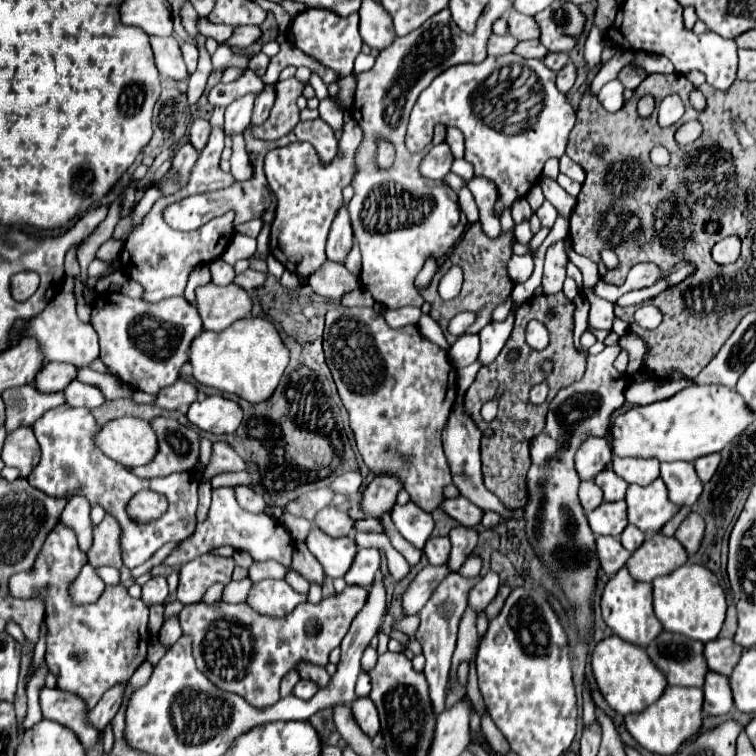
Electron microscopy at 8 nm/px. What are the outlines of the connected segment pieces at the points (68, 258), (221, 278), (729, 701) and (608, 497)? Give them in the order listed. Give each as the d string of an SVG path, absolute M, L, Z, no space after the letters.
M79 243L73 245L67 255L65 255L65 273L67 275L73 275L73 277L79 277L79 261L77 261L77 249L79 249Z
M215 259L213 263L209 263L209 271L211 271L211 283L215 285L229 285L235 279L233 267L223 259Z
M709 671L705 677L703 693L705 693L703 711L709 715L715 715L715 717L727 715L735 705L733 695L731 695L729 677L725 677L725 675L717 675L717 673Z
M611 469L601 471L601 475L597 475L595 483L601 487L605 501L621 501L625 497L627 483L621 477L617 477Z

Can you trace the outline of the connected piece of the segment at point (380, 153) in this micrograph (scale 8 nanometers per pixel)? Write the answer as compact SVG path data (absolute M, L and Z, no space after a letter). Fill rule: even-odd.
M377 139L377 155L375 155L375 165L381 169L391 169L393 159L395 159L395 147L391 145L389 139Z

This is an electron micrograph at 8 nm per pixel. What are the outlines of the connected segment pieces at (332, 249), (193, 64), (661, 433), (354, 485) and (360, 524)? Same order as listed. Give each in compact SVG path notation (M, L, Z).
M343 205L331 223L331 231L327 239L327 259L343 263L351 245L353 245L353 231L351 231L347 207Z
M181 43L181 53L183 53L183 59L185 59L185 65L187 65L187 73L191 75L195 69L197 69L197 47L195 45L189 45L189 43Z
M717 385L685 387L677 395L661 403L633 407L621 413L609 429L609 445L617 457L659 459L661 463L695 461L697 457L721 451L751 421L753 413L745 407L743 399L735 393L735 389Z
M351 471L351 473L343 473L339 477L335 477L329 485L335 493L343 493L343 495L355 495L361 487L361 475L359 471Z
M357 519L357 531L367 533L385 533L385 527L379 519Z

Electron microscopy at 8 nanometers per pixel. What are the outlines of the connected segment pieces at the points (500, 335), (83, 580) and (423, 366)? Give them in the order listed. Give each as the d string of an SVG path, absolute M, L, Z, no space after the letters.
M513 311L507 317L507 321L503 321L503 323L493 323L491 321L479 333L479 337L481 337L481 353L479 353L479 359L477 361L481 365L491 365L497 359L497 355L501 353L505 341L509 339L511 329L513 329Z
M87 563L81 567L75 581L69 585L69 595L71 595L75 605L87 605L87 603L97 601L99 595L103 593L103 589L105 589L103 579Z
M335 305L327 311L323 349L339 397L349 413L349 425L365 465L375 475L381 471L397 471L397 475L405 479L405 489L411 495L411 501L423 511L431 513L443 499L443 487L451 483L447 459L443 455L441 433L455 403L457 371L449 363L447 353L435 343L427 341L415 325L391 329L383 315L377 315L373 309L343 305Z

